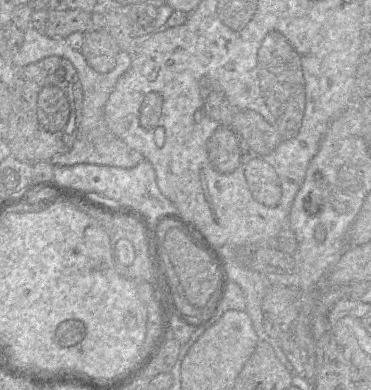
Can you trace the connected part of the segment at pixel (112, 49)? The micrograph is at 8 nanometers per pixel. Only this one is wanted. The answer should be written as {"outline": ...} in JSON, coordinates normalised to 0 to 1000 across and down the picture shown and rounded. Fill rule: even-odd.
{"outline":[[[240,77],[216,131],[251,179],[283,190],[310,174],[326,126],[291,79]]]}

